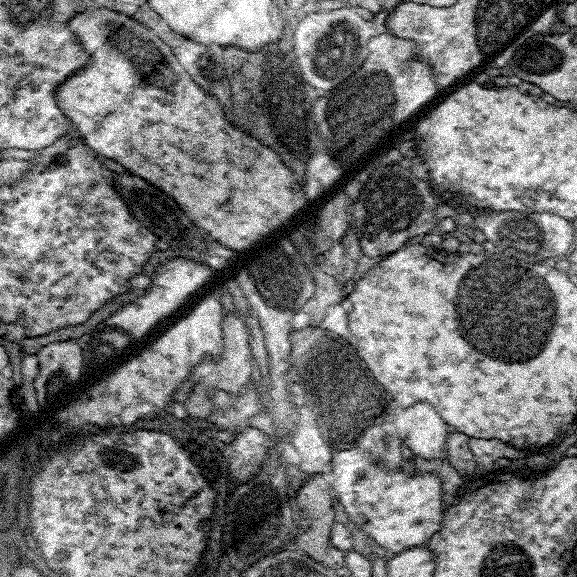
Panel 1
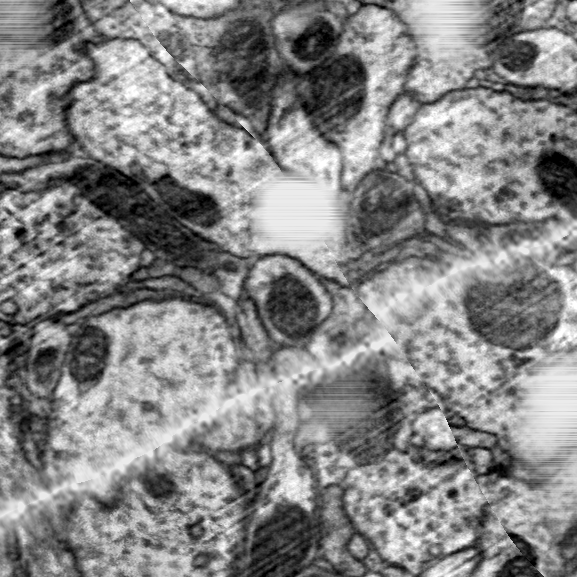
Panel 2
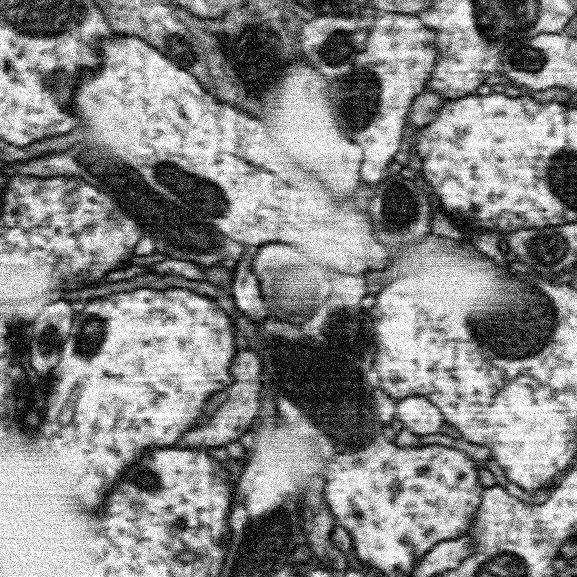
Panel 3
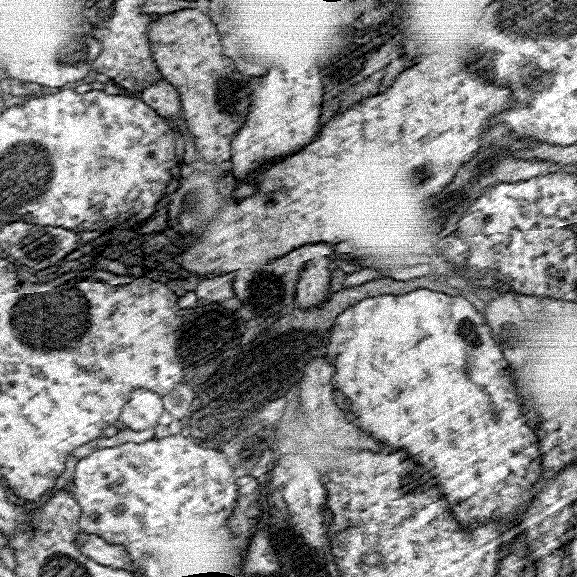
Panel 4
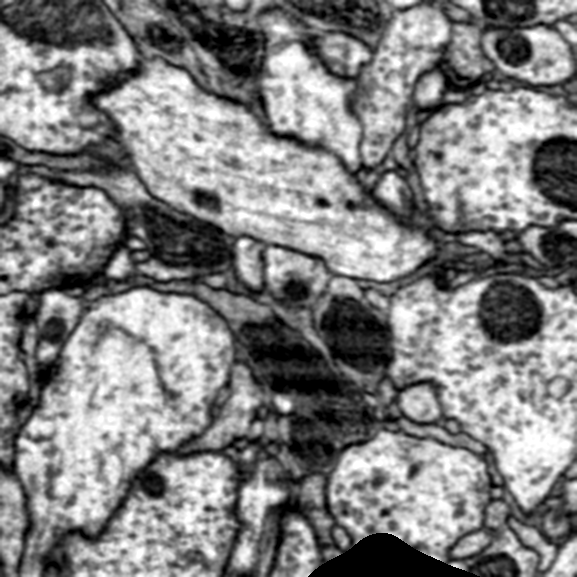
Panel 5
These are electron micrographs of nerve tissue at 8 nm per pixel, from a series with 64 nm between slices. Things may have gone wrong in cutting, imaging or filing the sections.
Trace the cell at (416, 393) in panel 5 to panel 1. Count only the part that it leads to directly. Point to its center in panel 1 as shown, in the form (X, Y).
(421, 429)

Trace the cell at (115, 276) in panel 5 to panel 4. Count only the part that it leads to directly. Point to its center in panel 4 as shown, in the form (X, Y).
(438, 264)

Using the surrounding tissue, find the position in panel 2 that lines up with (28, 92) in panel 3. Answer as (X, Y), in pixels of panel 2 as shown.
(27, 107)

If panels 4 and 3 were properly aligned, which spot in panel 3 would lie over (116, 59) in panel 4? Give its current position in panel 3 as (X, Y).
(475, 60)

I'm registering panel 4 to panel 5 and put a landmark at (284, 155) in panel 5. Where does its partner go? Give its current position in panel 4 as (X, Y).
(307, 154)

